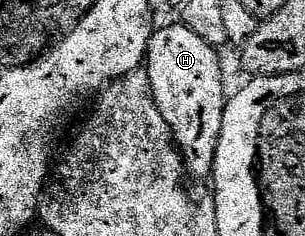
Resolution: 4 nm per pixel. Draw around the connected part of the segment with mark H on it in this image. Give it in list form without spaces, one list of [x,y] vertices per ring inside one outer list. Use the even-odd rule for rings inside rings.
[[[183,23],[168,25],[165,29],[157,28],[148,45],[146,72],[148,85],[152,88],[152,96],[156,98],[156,106],[162,111],[162,119],[172,132],[177,150],[186,166],[187,172],[196,177],[211,178],[212,164],[218,151],[218,139],[222,135],[222,119],[226,104],[224,93],[224,69],[220,66],[217,46],[206,43]]]

